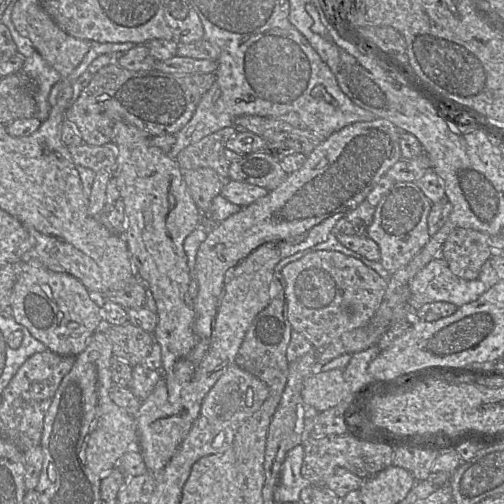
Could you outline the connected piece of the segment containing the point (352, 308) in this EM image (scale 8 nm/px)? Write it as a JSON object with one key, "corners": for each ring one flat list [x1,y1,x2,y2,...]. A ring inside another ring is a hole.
{"corners":[[330,250,307,253,287,264,281,274,286,283,287,317,292,330,301,333,316,350,324,348,345,332,367,325,380,306,388,284,386,279,362,261]]}

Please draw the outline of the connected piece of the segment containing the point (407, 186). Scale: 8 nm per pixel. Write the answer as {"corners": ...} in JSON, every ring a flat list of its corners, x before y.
{"corners":[[395,182,375,206,367,236,378,244,380,263,391,274,410,262,431,238,427,222,431,207,431,201,416,182]]}

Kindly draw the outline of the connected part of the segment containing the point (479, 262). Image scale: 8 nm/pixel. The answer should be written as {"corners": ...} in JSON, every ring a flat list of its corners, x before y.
{"corners":[[457,227,447,237,439,256,456,276,474,280,491,256,490,236,486,233]]}

